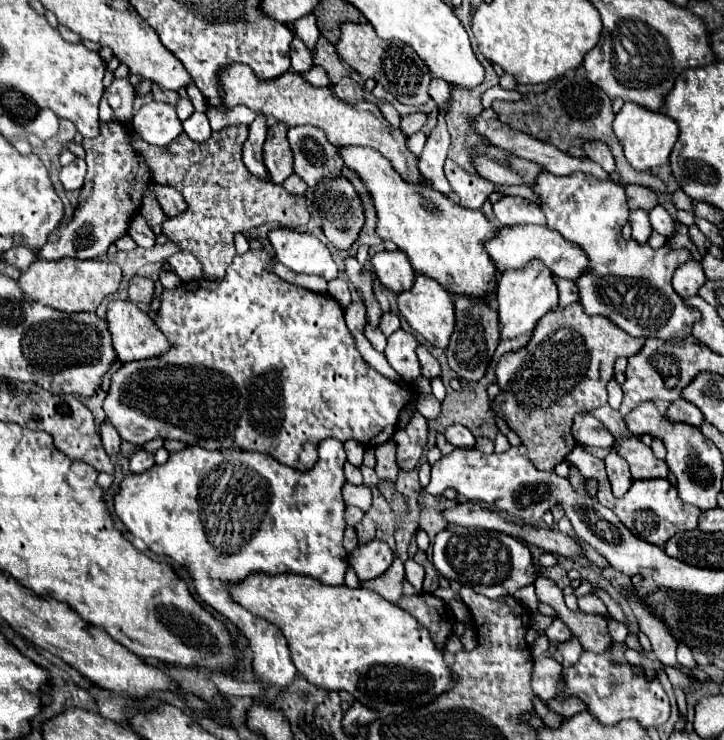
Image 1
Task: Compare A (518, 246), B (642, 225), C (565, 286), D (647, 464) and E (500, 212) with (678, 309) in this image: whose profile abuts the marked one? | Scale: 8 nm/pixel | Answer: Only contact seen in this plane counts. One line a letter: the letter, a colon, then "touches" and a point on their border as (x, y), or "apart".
A: touches (575, 245)
B: touches (638, 241)
C: touches (578, 290)
D: apart
E: touches (542, 212)

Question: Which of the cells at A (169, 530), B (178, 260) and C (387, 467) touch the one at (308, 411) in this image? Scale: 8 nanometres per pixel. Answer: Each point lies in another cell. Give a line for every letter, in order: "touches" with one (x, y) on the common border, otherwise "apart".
A: touches (271, 455)
B: touches (193, 280)
C: touches (383, 442)

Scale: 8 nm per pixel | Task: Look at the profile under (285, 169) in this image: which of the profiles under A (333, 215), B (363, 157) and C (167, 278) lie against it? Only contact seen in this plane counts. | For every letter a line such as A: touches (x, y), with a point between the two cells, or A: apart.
A: apart
B: apart
C: apart

